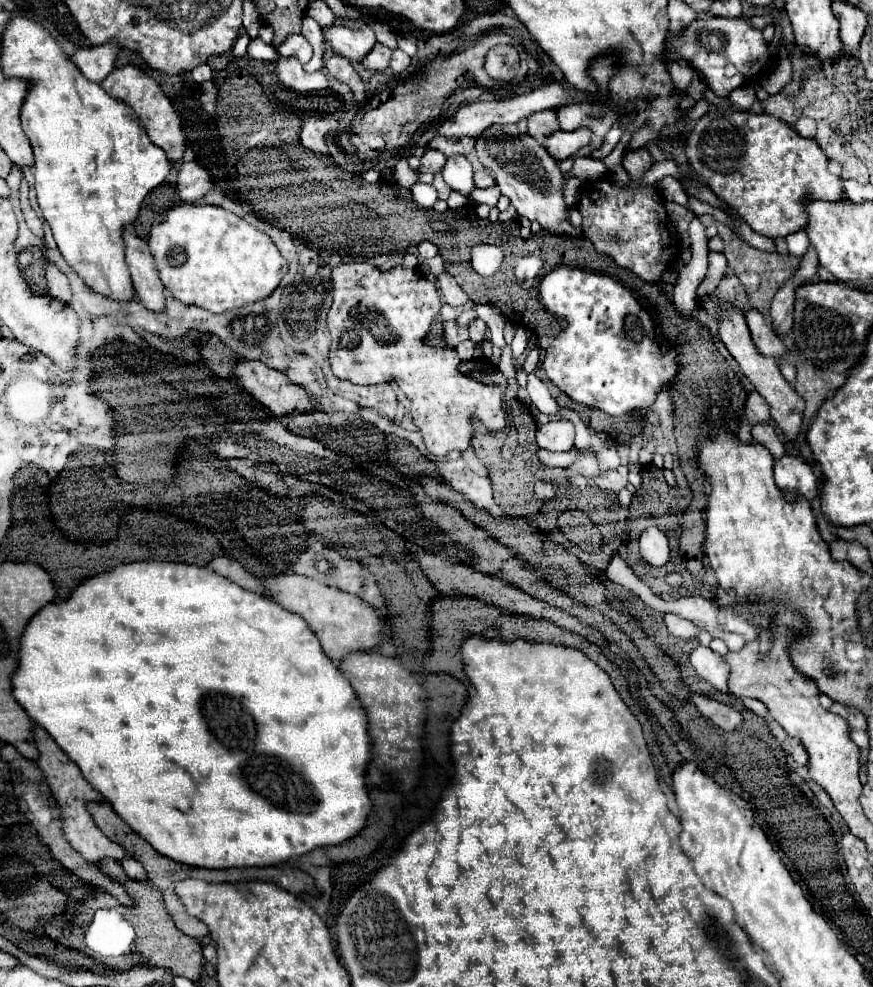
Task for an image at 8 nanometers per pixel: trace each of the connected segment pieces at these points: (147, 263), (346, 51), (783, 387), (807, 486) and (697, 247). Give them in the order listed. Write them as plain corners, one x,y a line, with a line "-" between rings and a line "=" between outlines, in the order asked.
123,231
125,259
133,279
135,297
151,311
161,313
165,309
165,287
159,279
159,271
149,253
149,247
137,235
=
337,17
333,25
323,27
323,35
331,49
349,61
361,61
377,43
375,33
365,19
=
727,309
723,313
723,319
721,319
721,327
719,327
719,337
723,341
723,345
729,349
729,353
735,357
735,361
739,363
743,375
755,385
755,389
759,391
759,395
769,403
771,407
771,417
773,421
781,427
781,431
787,435
789,441
793,441
799,433
799,427
801,427
801,415
803,415
803,399
793,391
793,387
783,379
777,363
773,359
767,359
767,357
761,357
751,341
751,335
749,335
749,329
747,329
747,323
745,323
745,315
739,313
737,309
=
785,453
781,459
775,461
773,473
775,473
777,485
783,489
787,499
793,499
795,495
813,499
817,495
819,479
809,461
797,455
=
693,219
689,225
689,239
693,257
681,269
677,269
677,283
673,285
673,307
679,315
689,319
697,309
697,287
707,275
707,237
705,227
699,219

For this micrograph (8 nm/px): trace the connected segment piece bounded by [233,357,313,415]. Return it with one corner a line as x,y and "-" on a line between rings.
239,357
233,367
233,379
273,415
313,409
301,387
295,387
283,373
267,367
265,363

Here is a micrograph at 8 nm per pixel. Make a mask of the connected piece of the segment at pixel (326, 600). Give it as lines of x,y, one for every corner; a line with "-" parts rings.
281,573
273,577
265,577
261,579
261,583
269,599
273,599
287,611
297,613
299,617
307,621
311,631
315,631
315,637
319,639
323,653
331,661
339,661
353,651
371,651
377,647
381,639
379,633
383,631
381,617
371,605
357,599
355,595
347,595
345,591
339,591
321,581
315,581
297,573

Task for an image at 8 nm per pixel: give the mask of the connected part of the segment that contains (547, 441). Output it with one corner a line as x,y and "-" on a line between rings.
549,421
537,426
537,445
549,451
567,451
573,447
575,427
571,421

